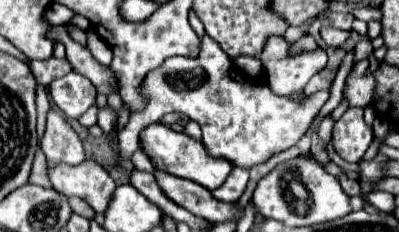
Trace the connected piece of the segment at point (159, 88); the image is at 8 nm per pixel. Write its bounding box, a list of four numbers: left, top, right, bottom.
[118,34,329,168]

